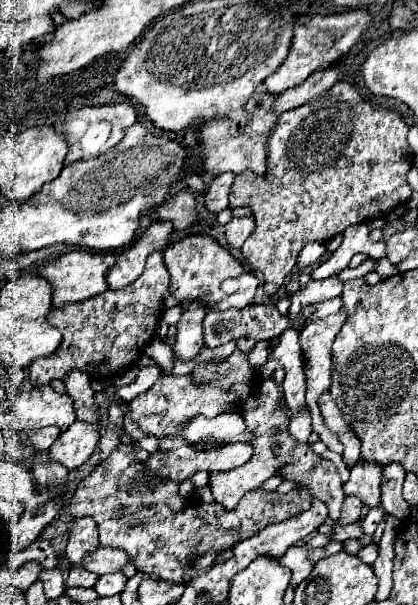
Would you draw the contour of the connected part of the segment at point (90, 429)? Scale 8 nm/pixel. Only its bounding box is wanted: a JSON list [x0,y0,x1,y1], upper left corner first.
[48,420,98,470]

